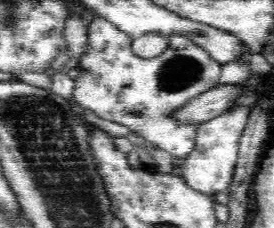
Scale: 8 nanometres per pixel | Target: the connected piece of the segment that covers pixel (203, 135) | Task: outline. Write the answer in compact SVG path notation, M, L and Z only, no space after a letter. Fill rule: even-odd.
M239 106L230 112L225 111L217 115L210 121L195 125L195 145L191 153L187 153L180 170L183 182L190 189L212 199L216 194L229 189L238 157L240 134L246 125L247 111L249 107Z

